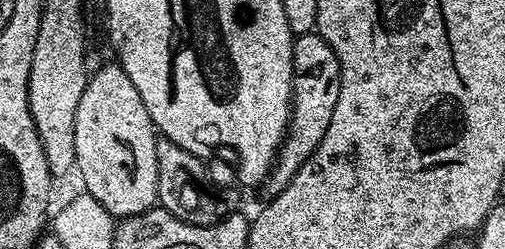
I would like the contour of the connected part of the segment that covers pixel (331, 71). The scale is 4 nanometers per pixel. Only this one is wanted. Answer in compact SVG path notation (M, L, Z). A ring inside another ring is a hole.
M319 33L295 36L292 44L292 110L288 116L288 130L280 145L272 170L268 173L266 188L274 197L286 189L294 173L318 149L318 141L326 137L330 117L334 117L334 105L338 105L340 66L334 49Z

